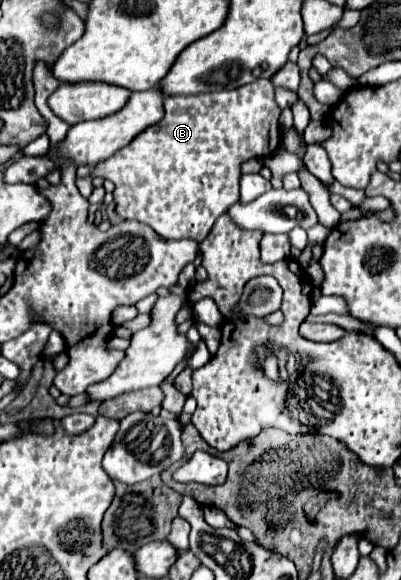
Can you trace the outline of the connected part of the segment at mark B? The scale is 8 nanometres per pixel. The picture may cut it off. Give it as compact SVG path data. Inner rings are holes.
M258 80L234 90L208 92L196 96L176 94L164 100L164 110L166 116L156 126L144 130L126 148L118 150L108 160L92 166L86 178L76 180L76 186L80 194L88 198L89 189L85 182L92 182L94 178L112 180L116 186L116 214L120 218L148 224L162 238L190 238L202 242L208 236L208 230L212 230L216 218L226 212L226 206L240 198L240 164L250 158L264 158L278 148L280 108L274 102L274 86L270 80Z

